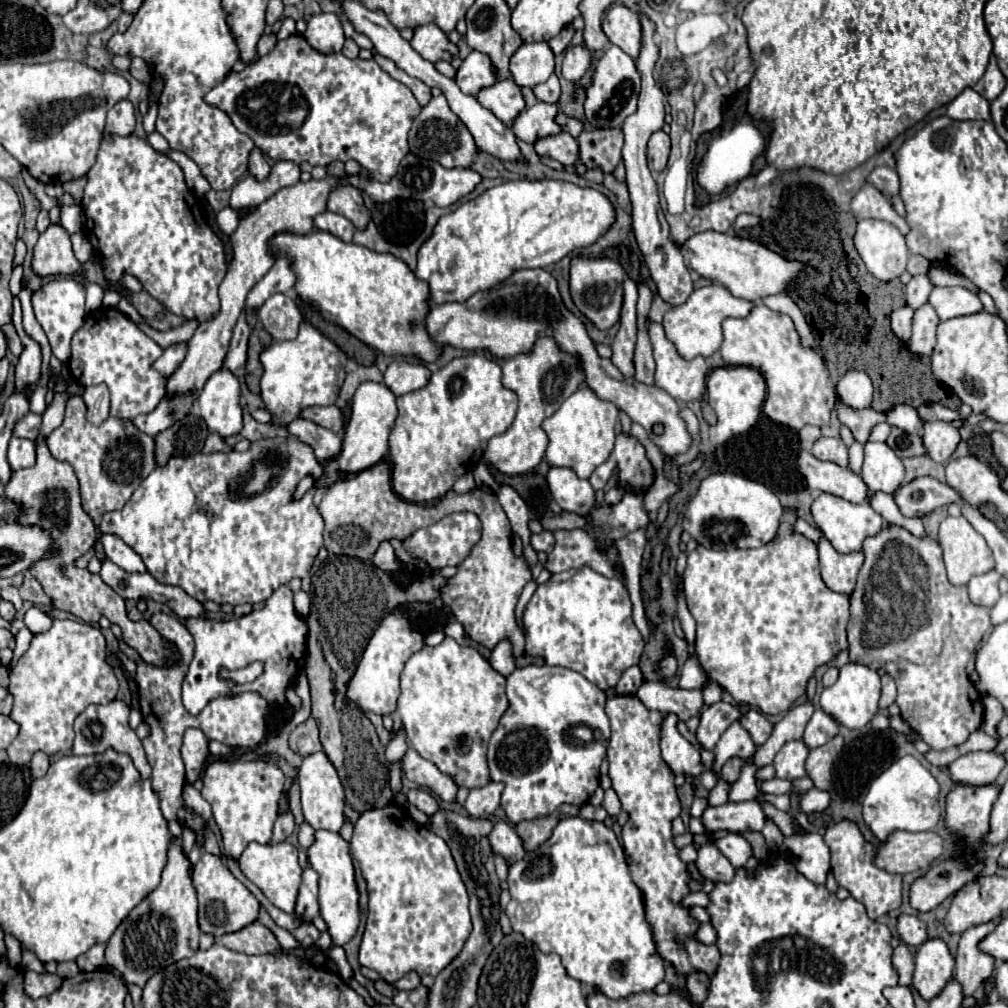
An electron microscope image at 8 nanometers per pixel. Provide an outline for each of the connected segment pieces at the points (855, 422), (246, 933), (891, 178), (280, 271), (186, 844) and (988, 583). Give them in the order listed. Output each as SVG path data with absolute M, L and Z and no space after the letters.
M836 397L836 413L838 413L838 419L842 425L850 427L850 431L854 433L854 439L860 441L860 443L866 443L872 427L876 423L882 423L886 421L886 415L880 413L880 411L874 411L872 407L868 409L848 409L848 405L840 405L840 399Z
M252 921L252 925L246 925L236 933L224 933L220 941L224 947L246 953L246 955L280 953L280 945L274 933L268 927L264 927L260 921Z
M876 167L870 171L870 175L866 177L866 181L870 185L874 185L876 189L880 189L886 197L892 197L892 195L898 195L898 187L900 187L900 181L898 181L898 175L892 167Z
M280 257L274 261L272 269L250 289L248 297L246 297L246 321L248 327L254 329L258 325L258 309L264 305L264 301L274 295L274 293L290 293L296 281L296 275L290 269L290 259L288 257Z
M181 823L181 826L184 826L182 827L183 852L185 856L188 857L196 841L196 834L191 829L188 829L188 827L184 825L184 823Z
M988 571L984 575L972 577L972 581L968 583L968 591L970 591L972 603L984 605L984 607L992 607L1000 599L1000 591L998 591L1000 577L1002 575L996 573L996 571Z

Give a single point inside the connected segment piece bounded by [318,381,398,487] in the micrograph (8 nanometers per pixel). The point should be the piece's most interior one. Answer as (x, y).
(374, 411)

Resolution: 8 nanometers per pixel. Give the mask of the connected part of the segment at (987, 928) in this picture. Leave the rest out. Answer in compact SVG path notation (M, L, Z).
M996 917L996 921L988 921L984 925L976 925L962 933L958 943L958 955L956 955L956 969L954 977L962 983L964 995L972 995L994 971L996 959L984 951L980 951L978 943L996 929L996 925L1004 917Z

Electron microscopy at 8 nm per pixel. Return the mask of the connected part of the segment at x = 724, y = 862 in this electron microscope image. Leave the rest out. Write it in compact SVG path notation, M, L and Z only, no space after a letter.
M706 843L698 849L696 867L698 867L698 871L702 873L704 879L714 881L714 883L718 883L718 881L728 883L734 877L732 863L712 843Z

